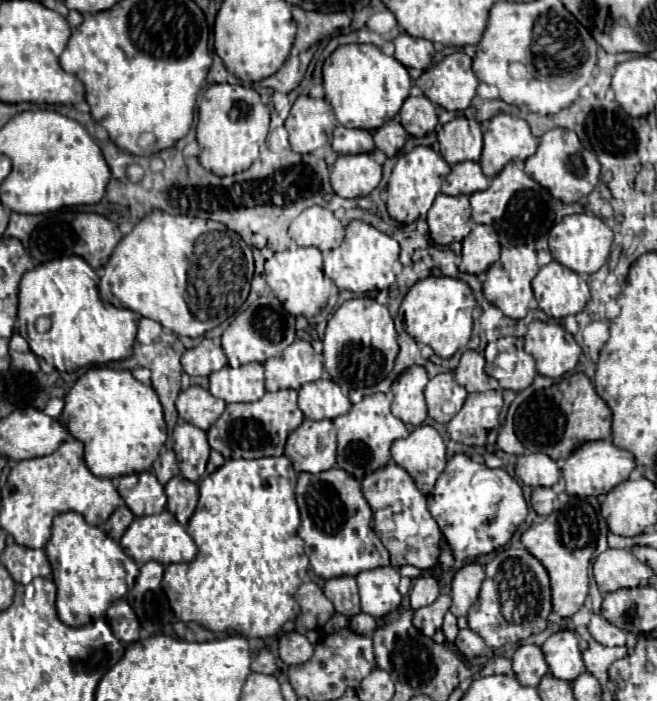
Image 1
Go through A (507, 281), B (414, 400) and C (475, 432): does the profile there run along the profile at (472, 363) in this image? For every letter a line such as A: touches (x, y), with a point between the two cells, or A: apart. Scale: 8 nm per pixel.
A: apart
B: apart
C: touches (483, 391)

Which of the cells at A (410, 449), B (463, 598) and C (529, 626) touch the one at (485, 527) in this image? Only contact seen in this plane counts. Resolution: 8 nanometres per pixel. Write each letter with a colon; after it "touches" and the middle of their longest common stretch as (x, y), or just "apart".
A: touches (438, 476)
B: touches (468, 562)
C: touches (500, 548)

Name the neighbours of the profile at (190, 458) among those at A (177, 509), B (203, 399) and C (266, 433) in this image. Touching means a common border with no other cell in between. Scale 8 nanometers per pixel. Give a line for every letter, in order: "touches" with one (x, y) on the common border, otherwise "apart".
A: touches (188, 478)
B: touches (193, 424)
C: touches (207, 441)

